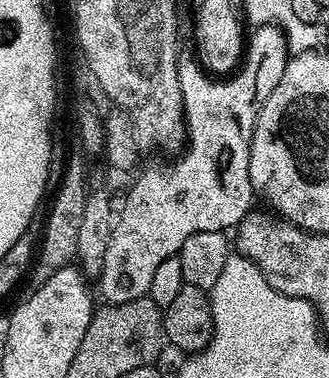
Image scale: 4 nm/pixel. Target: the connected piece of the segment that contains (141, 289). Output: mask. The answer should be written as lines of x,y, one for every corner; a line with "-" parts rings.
277,25
258,26
252,31
251,37
247,42
247,53
244,55
243,65
236,73
226,77
224,80
214,80
210,77
210,75
198,65
192,53
178,53
177,71
179,72
179,88
183,92
183,104
185,105
187,145
180,151
179,157
181,157
181,159
179,159
174,166
165,166
162,170
157,166
147,167
146,170
134,180
133,187
125,194
125,203
123,203
122,206
120,203
119,209
116,211
111,240
107,240
107,256
103,256
103,268
99,275
101,294
105,297
104,301
108,303
108,305
127,304
131,300
139,300
140,298
146,297
151,288
151,279
155,277
155,268
159,268
159,264
163,264
163,260
180,255
181,249
183,248
183,240
187,240
187,236
195,236
195,232
215,232
216,230
222,232
232,231
244,220
246,214
254,209
255,191
251,184
251,176
249,175
249,149
251,148
251,140
253,139
253,129
257,123
259,112
267,100
267,96
271,96
272,90
275,89
275,84
279,84
279,76
283,76
283,68
287,68
290,57
291,51
285,39
284,32

